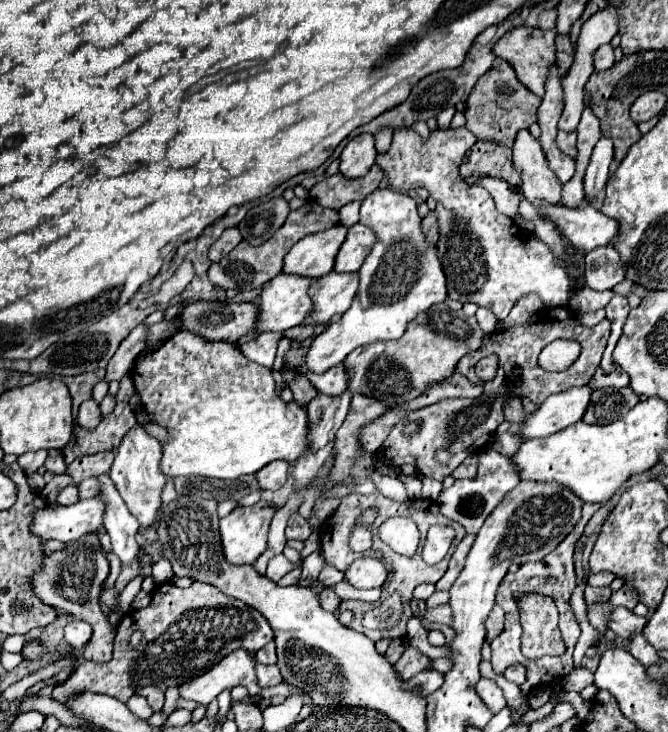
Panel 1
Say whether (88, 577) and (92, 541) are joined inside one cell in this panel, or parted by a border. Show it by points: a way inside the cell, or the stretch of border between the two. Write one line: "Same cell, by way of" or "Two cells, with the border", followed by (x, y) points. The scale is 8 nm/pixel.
Same cell, by way of (88, 559)

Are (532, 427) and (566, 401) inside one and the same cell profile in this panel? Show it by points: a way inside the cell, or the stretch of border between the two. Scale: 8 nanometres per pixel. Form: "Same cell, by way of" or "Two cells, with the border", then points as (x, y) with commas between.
Same cell, by way of (538, 422)

